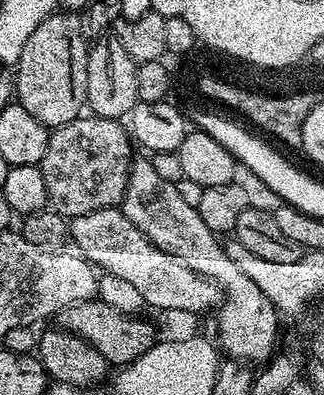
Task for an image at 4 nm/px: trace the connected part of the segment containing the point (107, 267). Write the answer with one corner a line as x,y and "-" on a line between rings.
119,208
99,209
71,218
70,241
80,256
94,267
118,275
118,279
126,279
126,283
134,283
145,306
169,309
172,313
204,313
207,309
215,310
222,300
221,286
186,267
182,259
150,243

